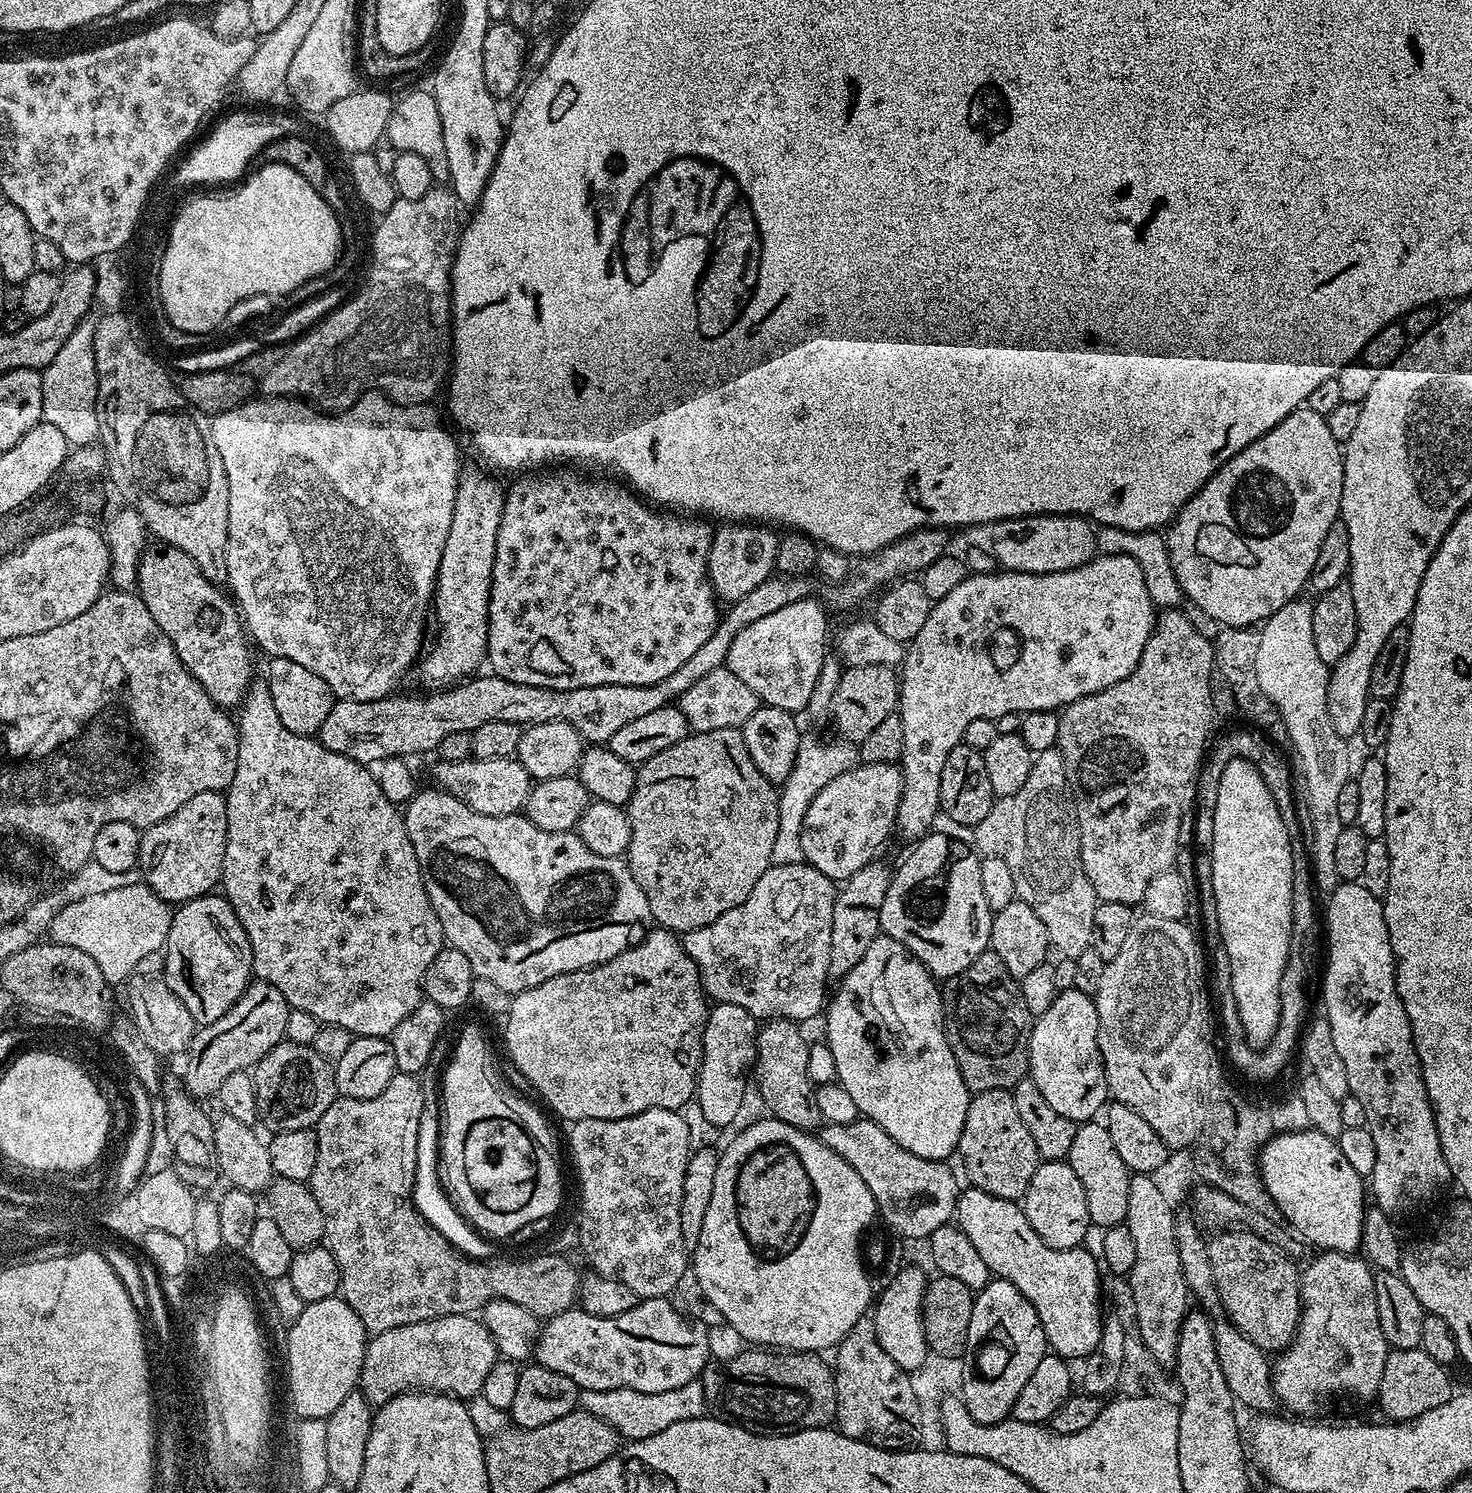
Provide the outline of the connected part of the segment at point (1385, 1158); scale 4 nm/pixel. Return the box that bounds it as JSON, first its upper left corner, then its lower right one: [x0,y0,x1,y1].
[1322,882,1450,1218]

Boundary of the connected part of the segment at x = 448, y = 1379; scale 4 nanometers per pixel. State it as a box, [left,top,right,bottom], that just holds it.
[358,1316,498,1406]

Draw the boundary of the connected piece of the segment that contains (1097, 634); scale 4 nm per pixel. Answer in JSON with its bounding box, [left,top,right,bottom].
[895,554,1158,842]

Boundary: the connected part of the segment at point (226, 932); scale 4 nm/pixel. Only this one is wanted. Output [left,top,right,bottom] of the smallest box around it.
[162,894,252,1025]

